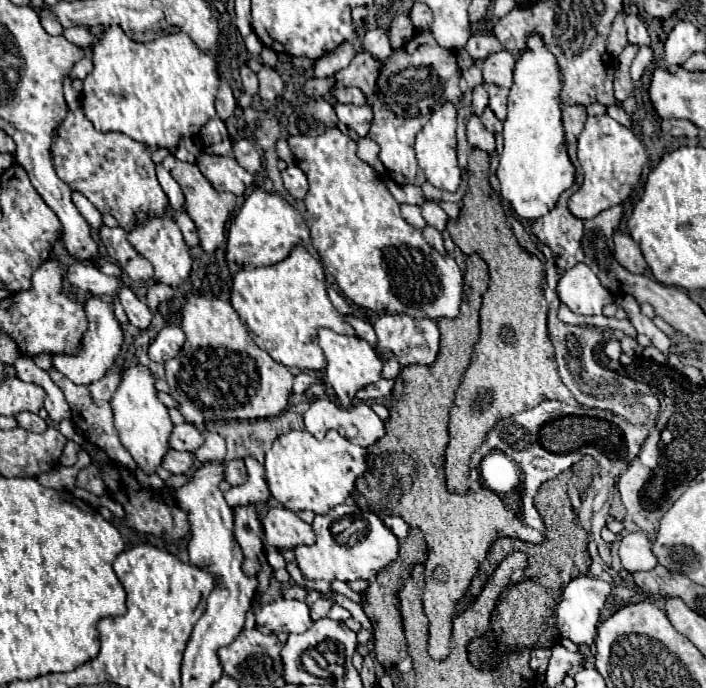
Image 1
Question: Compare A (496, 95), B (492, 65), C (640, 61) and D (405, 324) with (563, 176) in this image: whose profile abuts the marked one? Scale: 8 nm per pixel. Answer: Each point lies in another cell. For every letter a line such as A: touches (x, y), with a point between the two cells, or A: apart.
A: touches (506, 105)
B: touches (512, 71)
C: apart
D: apart

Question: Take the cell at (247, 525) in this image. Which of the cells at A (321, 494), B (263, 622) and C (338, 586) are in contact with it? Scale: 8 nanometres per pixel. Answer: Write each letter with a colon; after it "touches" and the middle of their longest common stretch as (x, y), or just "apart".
A: apart
B: apart
C: apart

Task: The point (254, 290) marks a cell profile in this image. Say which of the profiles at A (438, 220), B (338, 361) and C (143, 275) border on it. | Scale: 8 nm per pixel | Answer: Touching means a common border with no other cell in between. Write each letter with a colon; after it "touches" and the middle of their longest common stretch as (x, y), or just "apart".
A: apart
B: touches (321, 346)
C: apart

